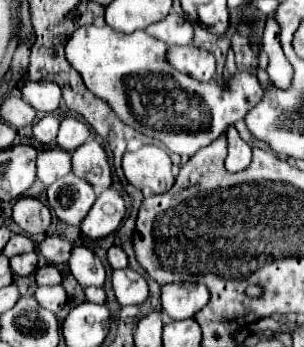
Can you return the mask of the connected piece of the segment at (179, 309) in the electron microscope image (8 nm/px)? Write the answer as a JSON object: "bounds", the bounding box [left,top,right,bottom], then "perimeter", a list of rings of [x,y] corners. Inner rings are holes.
{"bounds":[161,282,209,320],"perimeter":[[[177,282],[161,286],[161,308],[173,320],[193,318],[209,300],[209,290],[195,282]]]}

